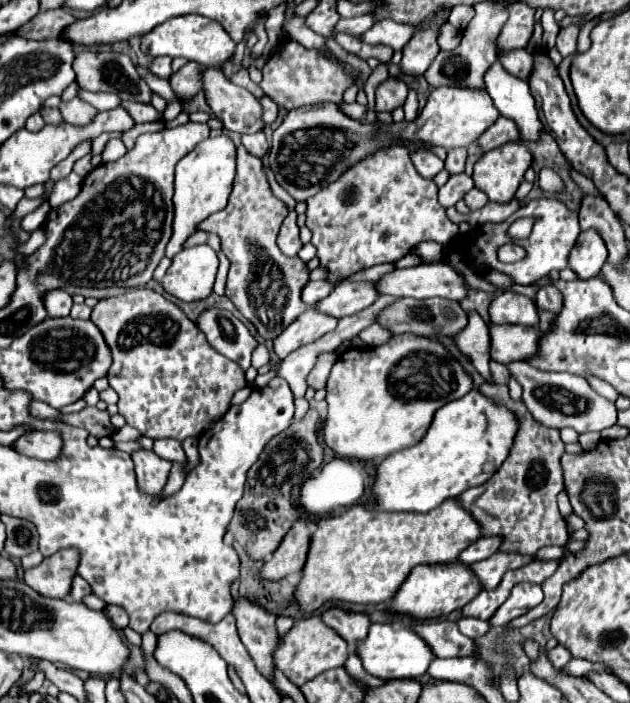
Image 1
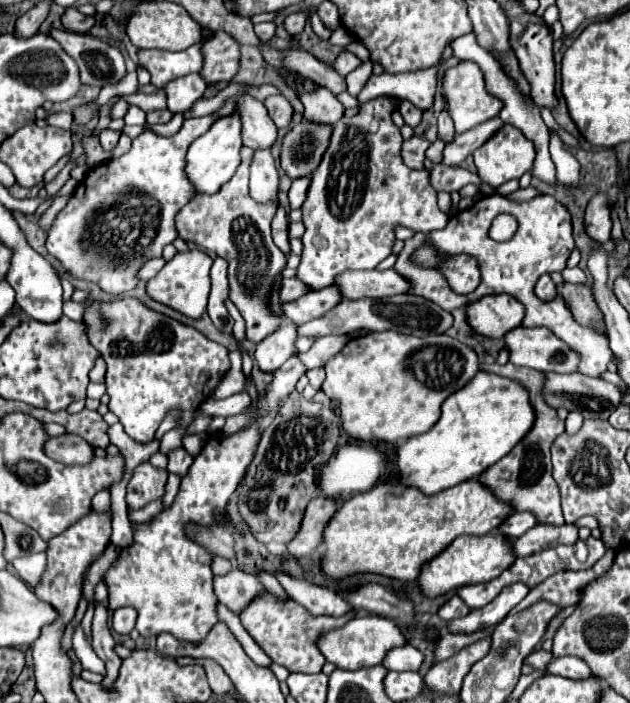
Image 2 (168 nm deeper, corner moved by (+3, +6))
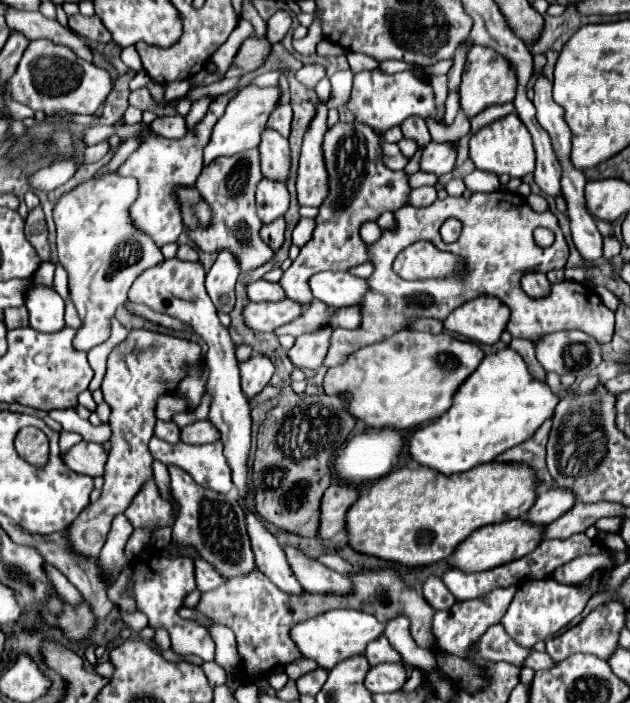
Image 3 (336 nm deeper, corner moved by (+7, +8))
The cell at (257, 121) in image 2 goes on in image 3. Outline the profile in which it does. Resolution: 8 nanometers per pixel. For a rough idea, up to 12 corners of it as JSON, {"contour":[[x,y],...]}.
{"contour":[[265,128],[263,176],[285,184],[291,168],[287,138]]}

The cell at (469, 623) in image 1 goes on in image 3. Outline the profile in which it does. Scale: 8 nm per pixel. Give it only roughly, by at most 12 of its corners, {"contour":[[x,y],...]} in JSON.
{"contour":[[429,576],[423,596],[435,610],[451,608],[457,600],[443,580]]}

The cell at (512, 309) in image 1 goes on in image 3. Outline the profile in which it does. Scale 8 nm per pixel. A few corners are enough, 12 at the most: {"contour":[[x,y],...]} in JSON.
{"contour":[[479,296],[443,322],[449,332],[495,344],[509,320],[499,300]]}

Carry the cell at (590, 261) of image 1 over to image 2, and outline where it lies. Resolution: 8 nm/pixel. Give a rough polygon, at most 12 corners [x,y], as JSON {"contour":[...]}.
{"contour":[[605,194],[591,198],[585,232],[603,244],[611,238],[611,216]]}

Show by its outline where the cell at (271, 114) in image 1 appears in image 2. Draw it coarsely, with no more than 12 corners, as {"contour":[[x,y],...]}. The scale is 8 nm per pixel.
{"contour":[[281,94],[265,98],[277,128],[291,122],[293,108]]}

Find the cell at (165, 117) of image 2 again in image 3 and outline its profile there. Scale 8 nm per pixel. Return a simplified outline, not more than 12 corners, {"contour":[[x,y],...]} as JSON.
{"contour":[[183,116],[157,118],[151,130],[163,138],[187,134]]}

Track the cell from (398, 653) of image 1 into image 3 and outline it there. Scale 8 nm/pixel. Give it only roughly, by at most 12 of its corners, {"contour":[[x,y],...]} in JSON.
{"contour":[[335,608],[295,624],[305,658],[331,670],[363,654],[385,626],[361,610]]}

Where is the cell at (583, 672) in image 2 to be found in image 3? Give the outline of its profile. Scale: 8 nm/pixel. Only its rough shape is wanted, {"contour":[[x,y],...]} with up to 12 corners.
{"contour":[[537,650],[525,658],[523,666],[545,670],[553,666],[547,652]]}

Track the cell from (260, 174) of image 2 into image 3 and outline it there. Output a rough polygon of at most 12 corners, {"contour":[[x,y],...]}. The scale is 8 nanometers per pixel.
{"contour":[[261,180],[257,186],[257,214],[271,224],[289,208],[283,184]]}

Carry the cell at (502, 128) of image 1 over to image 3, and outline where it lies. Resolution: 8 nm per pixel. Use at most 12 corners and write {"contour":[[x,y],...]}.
{"contour":[[429,142],[419,170],[439,176],[453,170],[457,154],[445,142]]}

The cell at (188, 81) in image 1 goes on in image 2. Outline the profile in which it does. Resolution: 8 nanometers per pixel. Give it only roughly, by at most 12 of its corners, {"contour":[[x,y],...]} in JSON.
{"contour":[[213,34],[201,49],[200,75],[230,82],[239,70],[239,44]]}

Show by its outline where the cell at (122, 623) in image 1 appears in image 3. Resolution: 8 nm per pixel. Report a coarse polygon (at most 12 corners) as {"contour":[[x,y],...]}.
{"contour":[[139,610],[123,614],[123,620],[133,632],[147,628],[149,618]]}

